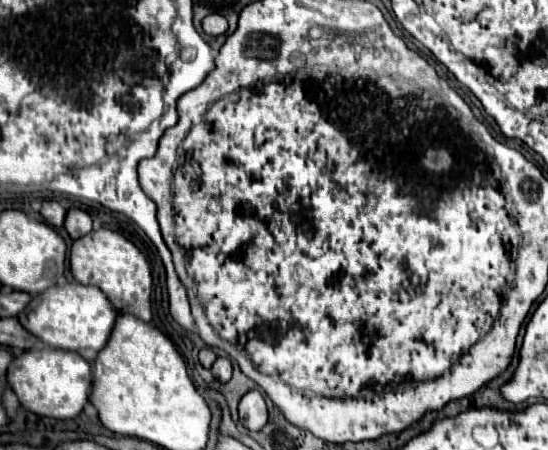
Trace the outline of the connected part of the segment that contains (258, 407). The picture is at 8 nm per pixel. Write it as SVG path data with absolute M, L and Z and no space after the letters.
M251 389L239 403L239 419L249 431L259 431L267 423L267 405L261 391Z

